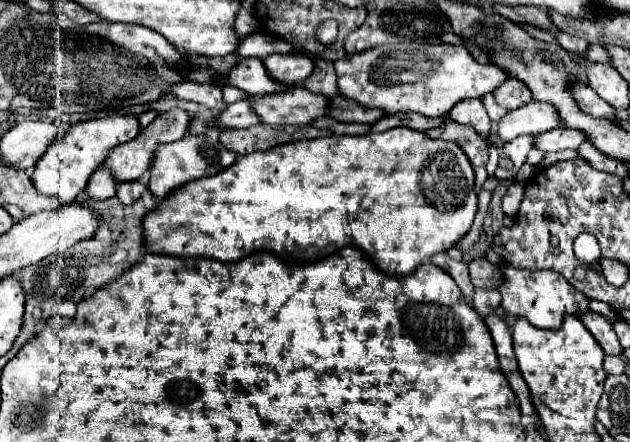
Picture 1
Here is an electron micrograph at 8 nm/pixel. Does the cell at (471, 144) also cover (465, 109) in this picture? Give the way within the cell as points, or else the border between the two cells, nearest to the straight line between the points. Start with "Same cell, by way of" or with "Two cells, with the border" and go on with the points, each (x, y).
Two cells, with the border (450, 113), (452, 120), (474, 127), (476, 132), (483, 136), (483, 139), (487, 139)

